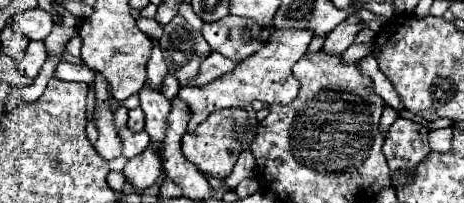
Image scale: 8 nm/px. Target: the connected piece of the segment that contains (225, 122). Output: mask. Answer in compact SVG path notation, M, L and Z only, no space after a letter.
M227 108L227 110L213 112L203 124L195 128L195 132L183 134L181 138L183 154L201 172L207 172L213 178L225 178L233 170L239 154L249 148L253 136L257 134L257 130L249 130L249 128L251 128L249 114L241 108Z

